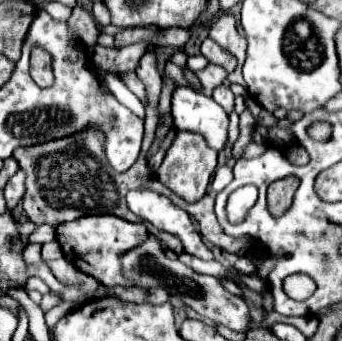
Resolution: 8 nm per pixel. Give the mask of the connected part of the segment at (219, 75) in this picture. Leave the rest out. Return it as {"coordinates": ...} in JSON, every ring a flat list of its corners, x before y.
{"coordinates":[[207,64,203,70,195,72,197,80,199,80,199,94,205,94,205,96,211,96,213,90,221,84,225,84,227,80,227,72,221,68,221,66,215,66,215,64]]}

